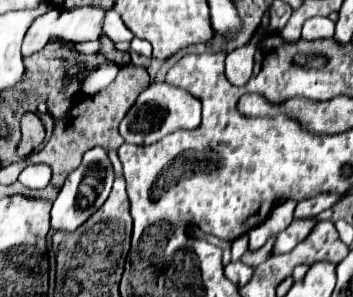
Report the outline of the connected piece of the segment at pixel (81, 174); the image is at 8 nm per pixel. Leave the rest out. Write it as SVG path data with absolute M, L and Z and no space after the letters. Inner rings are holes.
M94 146L84 152L82 164L70 172L66 178L58 198L54 200L52 206L52 228L54 230L68 230L74 232L80 224L84 224L84 218L90 218L108 198L114 182L114 170L108 160L108 152L102 146Z

